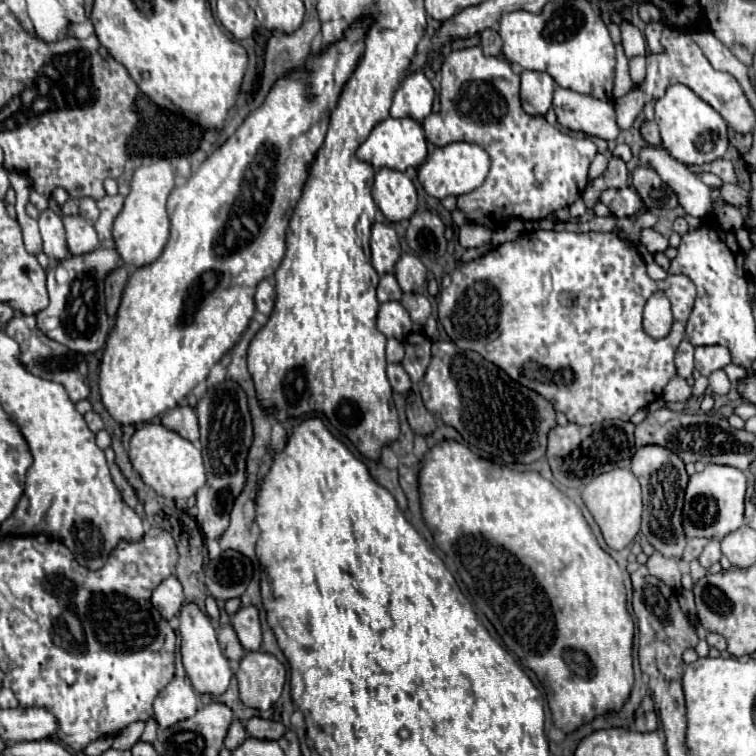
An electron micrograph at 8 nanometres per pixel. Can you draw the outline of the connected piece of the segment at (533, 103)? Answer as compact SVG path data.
M523 71L521 73L521 103L529 115L545 115L551 107L555 81L549 73Z

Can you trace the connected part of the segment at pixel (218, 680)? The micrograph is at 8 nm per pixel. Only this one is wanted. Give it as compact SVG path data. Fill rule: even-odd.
M185 605L181 609L181 615L179 615L179 631L181 631L181 655L183 655L183 665L185 665L185 671L187 671L187 677L193 685L193 689L199 693L199 695L221 695L225 693L225 689L229 687L229 681L233 677L233 671L229 667L229 661L227 657L221 653L219 645L217 645L217 635L215 635L215 629L211 625L211 619L199 611L197 605Z

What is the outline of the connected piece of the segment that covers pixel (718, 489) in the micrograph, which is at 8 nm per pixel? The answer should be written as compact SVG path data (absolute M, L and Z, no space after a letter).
M705 465L701 473L691 475L683 503L685 537L687 539L707 537L721 541L725 535L739 529L743 525L745 491L747 491L747 475L729 465Z

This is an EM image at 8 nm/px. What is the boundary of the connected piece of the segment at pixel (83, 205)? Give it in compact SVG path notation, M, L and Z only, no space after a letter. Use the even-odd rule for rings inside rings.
M83 197L83 199L79 201L79 211L81 211L81 215L83 215L87 221L91 221L91 223L99 217L97 203L95 203L95 199L91 199L91 197Z

